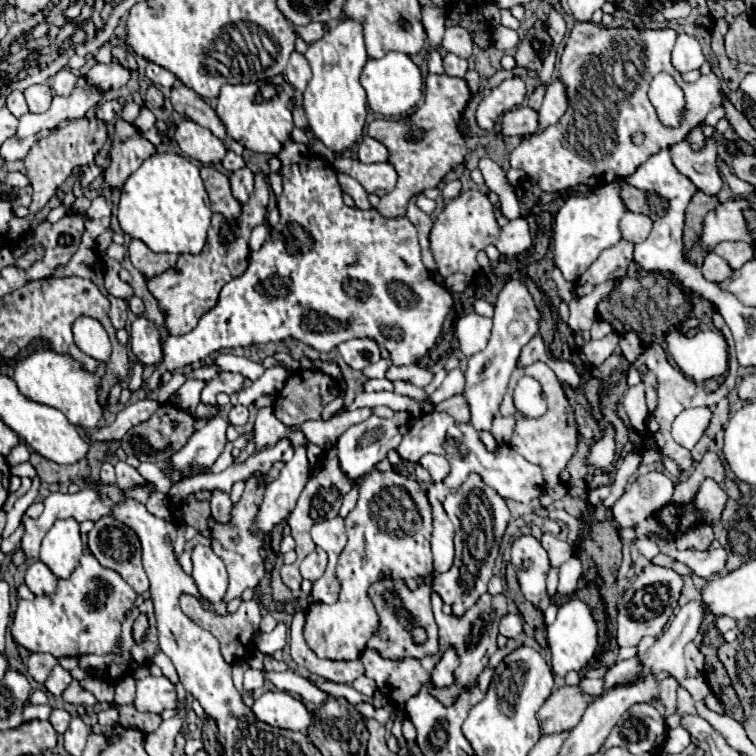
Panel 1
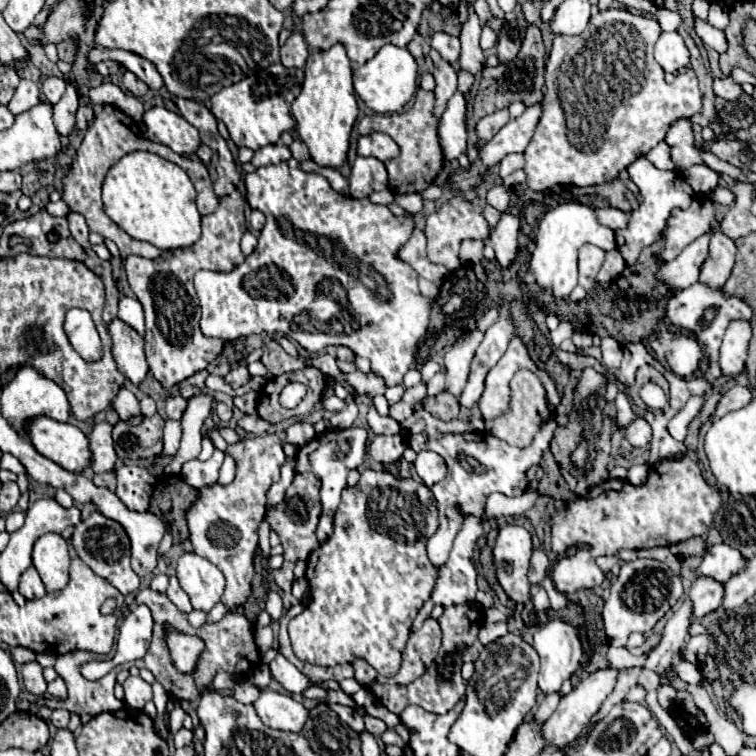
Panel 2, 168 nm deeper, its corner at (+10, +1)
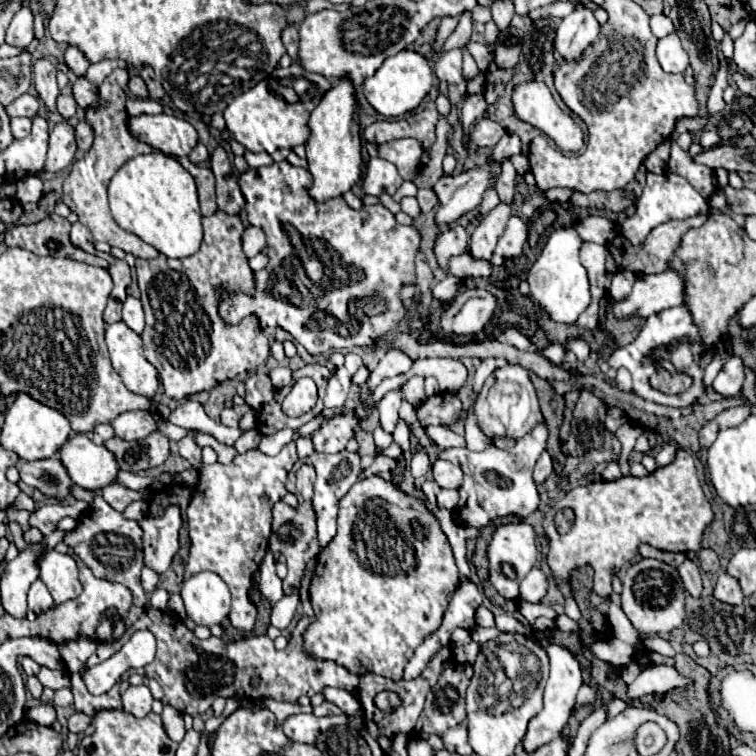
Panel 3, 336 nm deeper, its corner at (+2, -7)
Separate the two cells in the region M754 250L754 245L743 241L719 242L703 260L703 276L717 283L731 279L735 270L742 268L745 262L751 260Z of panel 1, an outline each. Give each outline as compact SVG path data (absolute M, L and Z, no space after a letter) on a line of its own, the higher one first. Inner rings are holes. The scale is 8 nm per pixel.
M723 241L715 245L713 252L729 262L731 268L738 270L753 257L754 245L743 241Z
M710 251L705 260L703 260L702 272L703 276L707 277L707 280L720 283L724 282L724 280L731 279L735 270L731 268L727 260L721 258L715 252Z

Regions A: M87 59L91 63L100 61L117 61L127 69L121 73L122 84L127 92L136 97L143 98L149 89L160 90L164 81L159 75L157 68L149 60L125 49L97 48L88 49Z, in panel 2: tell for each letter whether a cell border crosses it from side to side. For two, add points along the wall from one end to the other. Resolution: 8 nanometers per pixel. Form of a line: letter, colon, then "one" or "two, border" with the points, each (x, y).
A: two, border (127, 70), (130, 70), (149, 88)

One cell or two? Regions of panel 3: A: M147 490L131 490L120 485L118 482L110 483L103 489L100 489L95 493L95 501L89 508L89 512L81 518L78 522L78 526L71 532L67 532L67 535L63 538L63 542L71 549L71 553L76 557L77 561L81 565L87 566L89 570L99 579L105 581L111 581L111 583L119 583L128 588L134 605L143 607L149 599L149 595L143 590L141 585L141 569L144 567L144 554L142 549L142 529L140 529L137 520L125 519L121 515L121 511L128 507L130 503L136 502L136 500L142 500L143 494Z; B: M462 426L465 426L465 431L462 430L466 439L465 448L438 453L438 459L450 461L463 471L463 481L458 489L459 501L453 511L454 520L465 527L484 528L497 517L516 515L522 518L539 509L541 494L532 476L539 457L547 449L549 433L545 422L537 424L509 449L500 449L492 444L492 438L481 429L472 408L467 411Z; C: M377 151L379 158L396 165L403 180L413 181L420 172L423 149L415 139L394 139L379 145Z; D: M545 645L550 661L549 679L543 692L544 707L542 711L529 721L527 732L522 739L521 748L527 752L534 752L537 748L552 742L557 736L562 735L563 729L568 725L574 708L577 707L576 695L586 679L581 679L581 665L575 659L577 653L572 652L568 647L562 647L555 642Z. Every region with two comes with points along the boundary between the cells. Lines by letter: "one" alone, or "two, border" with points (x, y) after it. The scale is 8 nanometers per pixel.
A: two, border (99, 491), (99, 494), (111, 506), (120, 511)
B: two, border (491, 444), (482, 450), (470, 450), (465, 446)
C: one
D: one

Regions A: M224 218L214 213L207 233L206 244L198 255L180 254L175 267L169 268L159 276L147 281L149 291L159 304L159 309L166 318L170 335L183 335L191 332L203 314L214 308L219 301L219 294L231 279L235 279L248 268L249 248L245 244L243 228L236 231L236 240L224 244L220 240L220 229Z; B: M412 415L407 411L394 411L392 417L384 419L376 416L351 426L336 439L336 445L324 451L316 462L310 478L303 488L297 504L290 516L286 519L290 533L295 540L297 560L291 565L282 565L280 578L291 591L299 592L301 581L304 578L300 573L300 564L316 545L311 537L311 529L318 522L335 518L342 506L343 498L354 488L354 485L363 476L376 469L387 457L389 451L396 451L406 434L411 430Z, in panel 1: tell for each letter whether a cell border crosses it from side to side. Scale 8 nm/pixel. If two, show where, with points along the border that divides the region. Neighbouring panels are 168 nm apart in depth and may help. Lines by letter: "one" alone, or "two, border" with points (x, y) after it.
A: one
B: two, border (336, 445), (340, 468), (348, 477), (356, 482)

